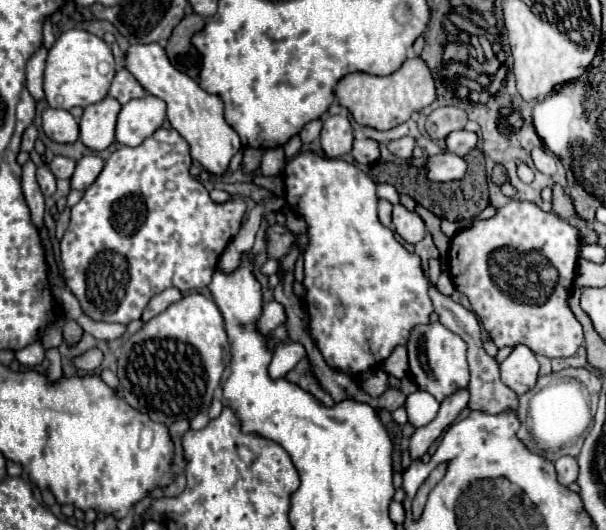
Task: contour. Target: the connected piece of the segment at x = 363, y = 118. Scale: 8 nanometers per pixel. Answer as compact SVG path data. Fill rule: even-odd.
M420 56L408 58L394 74L390 76L372 76L364 72L354 72L342 78L336 86L336 98L346 106L354 120L362 126L372 126L376 130L390 130L406 122L412 112L418 112L430 106L436 100L436 84L430 68Z

